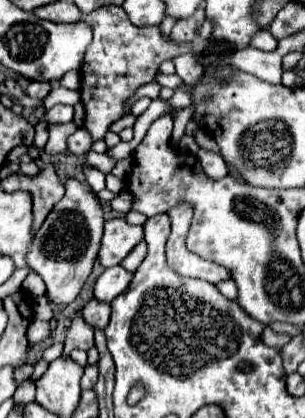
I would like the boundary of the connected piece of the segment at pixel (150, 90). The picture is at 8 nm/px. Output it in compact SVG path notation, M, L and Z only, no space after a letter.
M150 82L150 84L144 84L144 86L140 86L128 100L126 100L126 104L124 104L124 108L130 108L136 100L140 100L140 98L144 98L144 96L148 96L148 98L152 98L152 100L156 100L158 98L158 92L160 92L160 84L158 82Z

